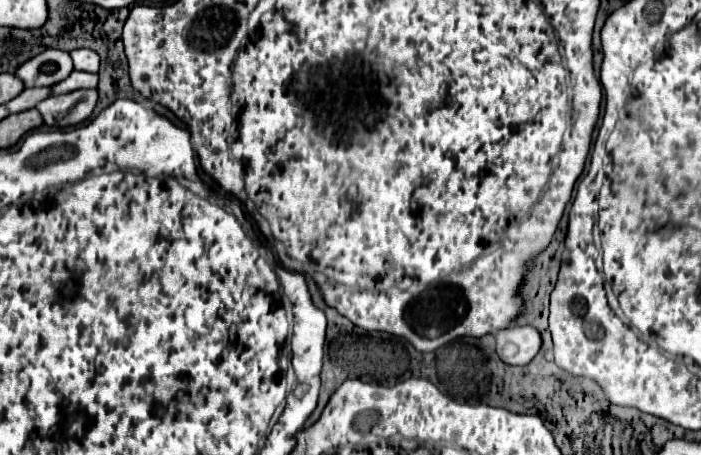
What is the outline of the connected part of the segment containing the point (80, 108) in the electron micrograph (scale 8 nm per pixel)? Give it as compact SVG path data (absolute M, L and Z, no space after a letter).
M75 90L51 96L39 102L35 108L41 112L43 122L47 126L67 128L89 118L95 104L97 104L97 90Z

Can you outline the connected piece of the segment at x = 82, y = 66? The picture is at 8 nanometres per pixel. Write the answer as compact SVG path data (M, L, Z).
M87 48L73 50L71 58L73 58L75 70L83 70L83 72L97 72L99 70L99 56L93 50L87 50Z

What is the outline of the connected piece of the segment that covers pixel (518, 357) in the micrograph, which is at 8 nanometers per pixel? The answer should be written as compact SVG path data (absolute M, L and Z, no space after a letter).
M515 326L495 332L495 352L505 364L525 366L539 352L541 338L539 332L531 326Z

